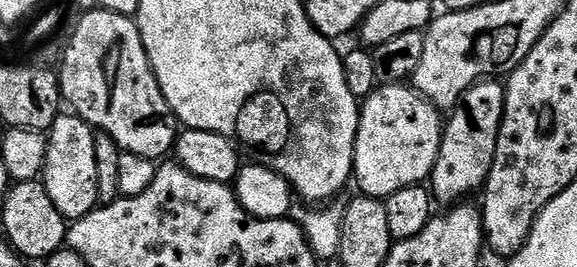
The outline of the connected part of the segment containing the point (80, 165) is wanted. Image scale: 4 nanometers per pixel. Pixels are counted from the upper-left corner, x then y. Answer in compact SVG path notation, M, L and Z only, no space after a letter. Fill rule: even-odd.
M58 120L47 131L48 151L42 181L50 200L54 200L54 208L58 208L58 212L66 220L86 216L100 202L98 160L94 156L96 134L91 125L80 125L84 126L63 126L63 121Z

